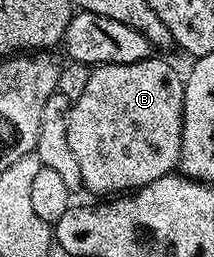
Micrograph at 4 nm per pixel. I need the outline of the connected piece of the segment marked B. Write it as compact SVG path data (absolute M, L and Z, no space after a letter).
M153 56L135 62L122 64L121 62L107 62L104 66L95 67L86 80L86 88L82 96L78 96L69 105L68 123L66 124L66 138L70 140L70 152L74 152L74 160L78 160L78 172L82 172L82 186L86 191L96 196L119 196L125 192L139 190L141 186L150 184L159 178L165 178L173 173L180 165L180 149L182 148L182 124L184 123L184 78L168 62L163 62L160 56Z

